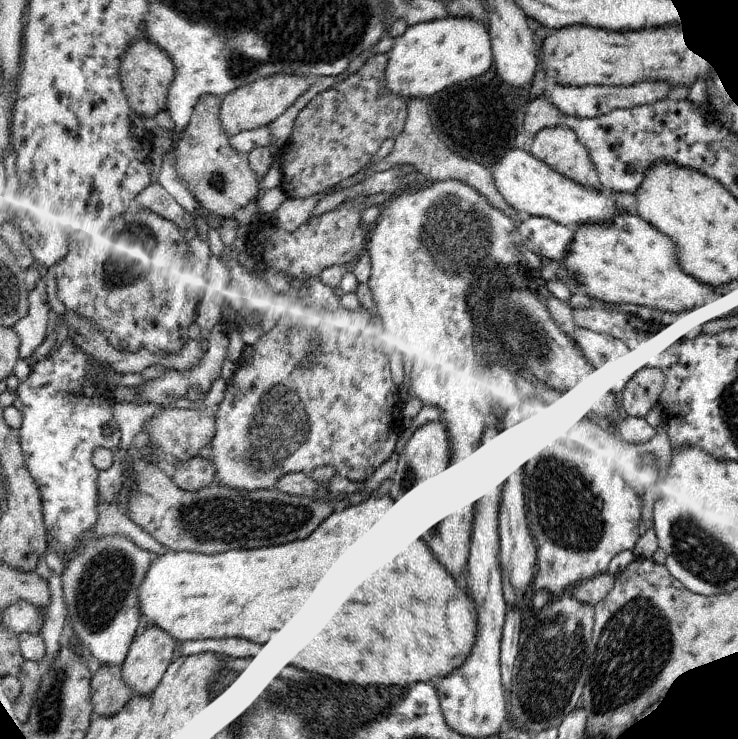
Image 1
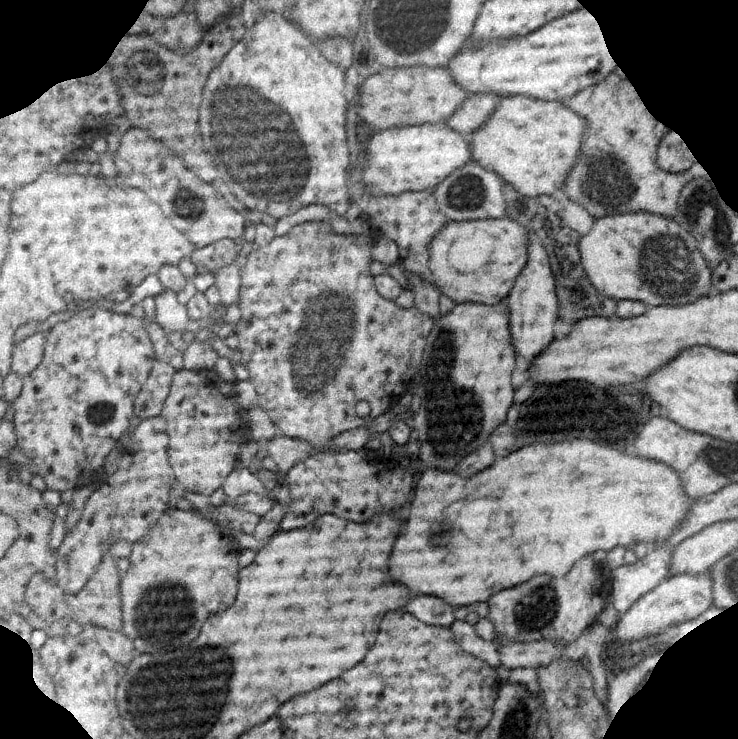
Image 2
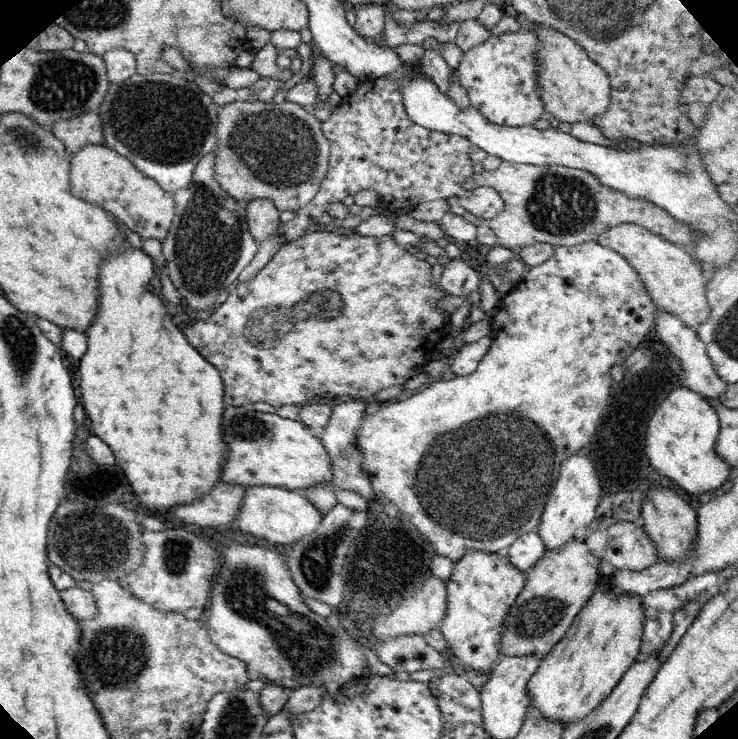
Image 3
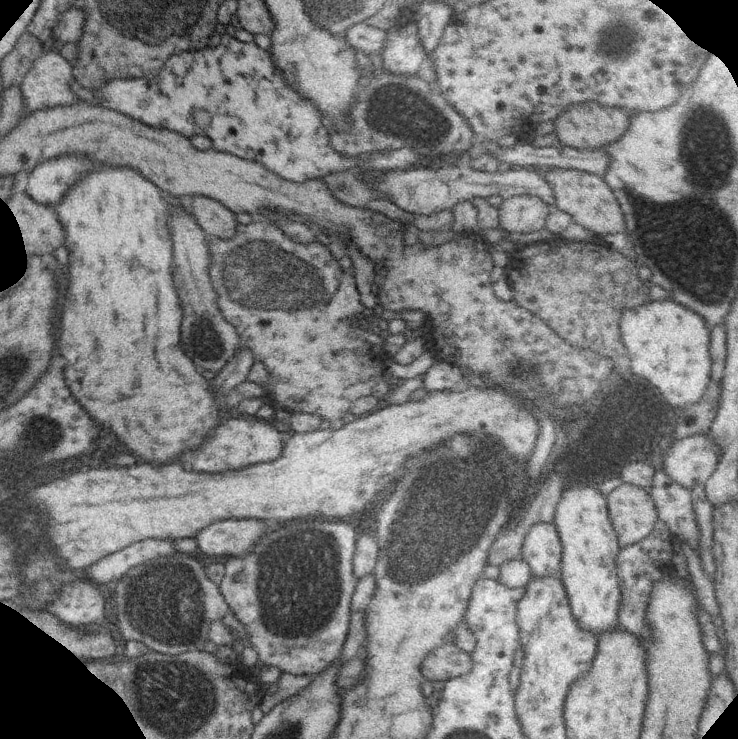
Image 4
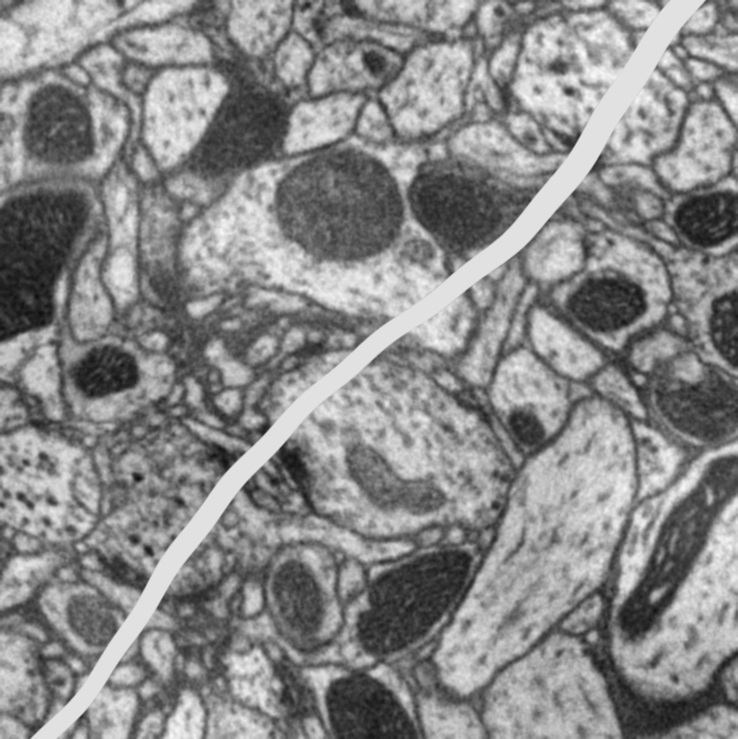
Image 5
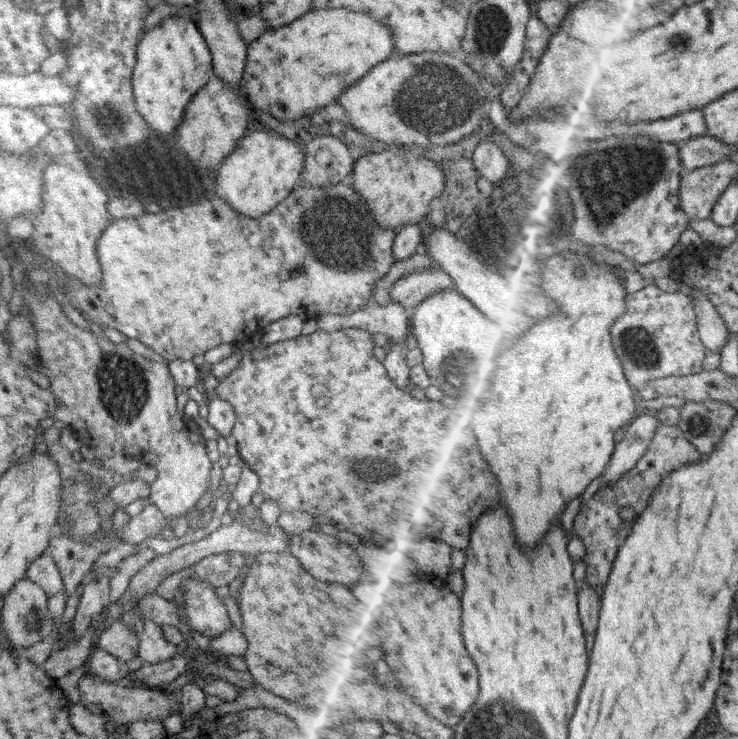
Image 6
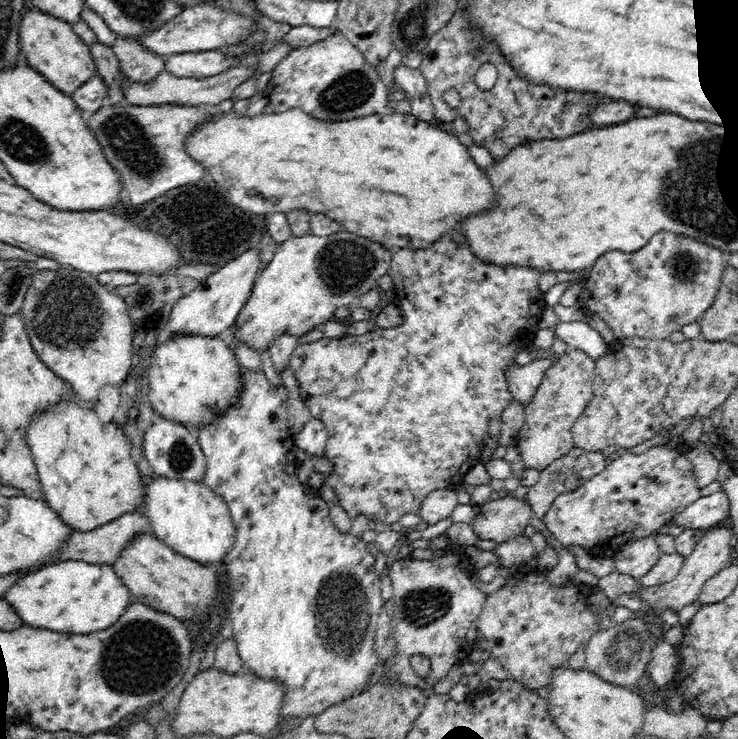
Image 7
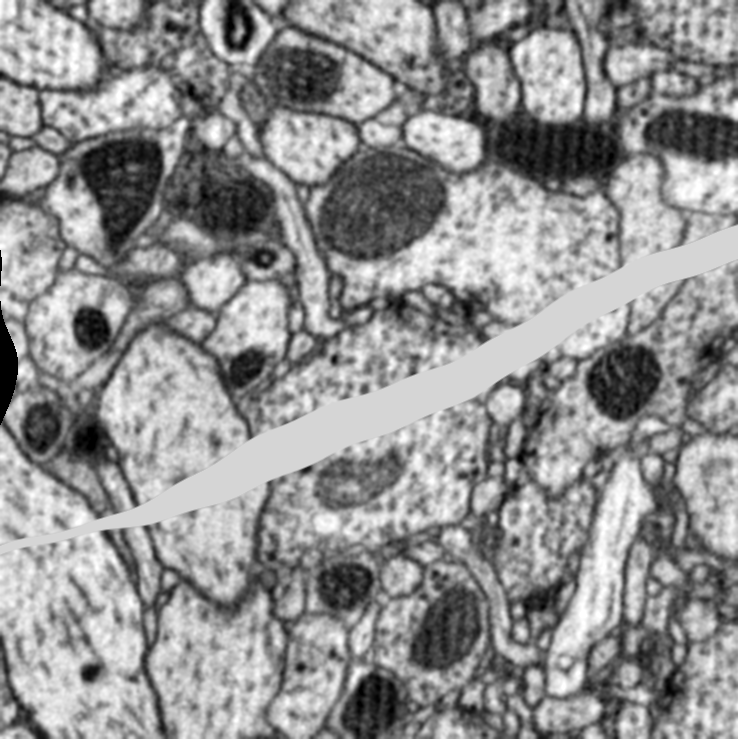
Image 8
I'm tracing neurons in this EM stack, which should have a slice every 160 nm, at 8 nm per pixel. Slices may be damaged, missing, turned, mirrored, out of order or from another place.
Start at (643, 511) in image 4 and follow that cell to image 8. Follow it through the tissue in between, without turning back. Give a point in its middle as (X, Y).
(305, 73)

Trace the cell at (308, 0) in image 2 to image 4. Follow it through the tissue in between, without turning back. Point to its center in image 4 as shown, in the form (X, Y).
(585, 199)

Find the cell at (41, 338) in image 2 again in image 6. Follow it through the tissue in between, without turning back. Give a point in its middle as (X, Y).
(119, 639)

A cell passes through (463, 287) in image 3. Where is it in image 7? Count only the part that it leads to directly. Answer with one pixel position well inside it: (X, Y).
(441, 503)

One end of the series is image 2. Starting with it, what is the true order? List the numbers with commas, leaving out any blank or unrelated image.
2, 7, 6, 8, 3, 5, 1, 4

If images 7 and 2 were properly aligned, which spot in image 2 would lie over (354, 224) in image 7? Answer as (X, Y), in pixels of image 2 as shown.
(463, 483)

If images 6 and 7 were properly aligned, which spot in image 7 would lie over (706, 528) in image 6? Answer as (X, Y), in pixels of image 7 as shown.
(499, 14)

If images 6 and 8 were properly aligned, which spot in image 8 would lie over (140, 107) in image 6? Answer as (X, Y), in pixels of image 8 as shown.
(578, 87)

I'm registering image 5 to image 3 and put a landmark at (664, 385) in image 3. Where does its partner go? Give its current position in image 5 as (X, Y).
(163, 150)

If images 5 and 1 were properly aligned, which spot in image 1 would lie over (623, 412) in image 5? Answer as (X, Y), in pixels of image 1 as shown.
(499, 623)

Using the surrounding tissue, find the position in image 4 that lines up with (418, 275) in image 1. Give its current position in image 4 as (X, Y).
(458, 419)

